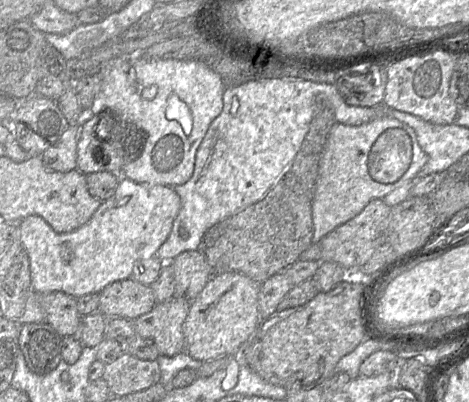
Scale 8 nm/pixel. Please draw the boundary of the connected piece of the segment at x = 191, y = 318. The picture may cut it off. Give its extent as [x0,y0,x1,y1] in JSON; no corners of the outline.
[183,272,261,361]

